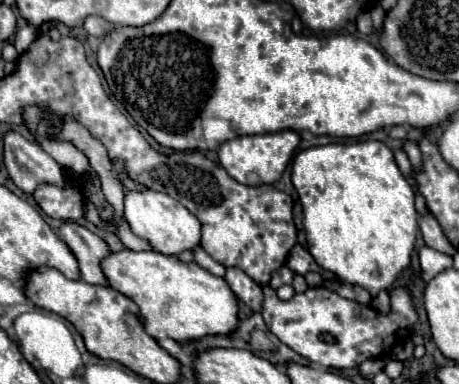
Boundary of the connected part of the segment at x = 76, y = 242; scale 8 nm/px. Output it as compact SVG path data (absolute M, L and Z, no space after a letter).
M64 223L56 233L78 259L80 277L92 285L108 285L100 269L100 259L110 255L108 245L98 235L78 223Z

